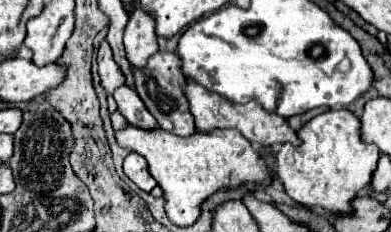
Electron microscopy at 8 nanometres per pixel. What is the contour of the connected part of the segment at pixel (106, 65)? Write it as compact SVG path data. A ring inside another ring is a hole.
M106 39L100 43L100 51L98 51L98 73L100 73L102 85L108 95L112 95L114 89L124 85L124 81L126 81L120 65L114 61L112 47L108 45Z

